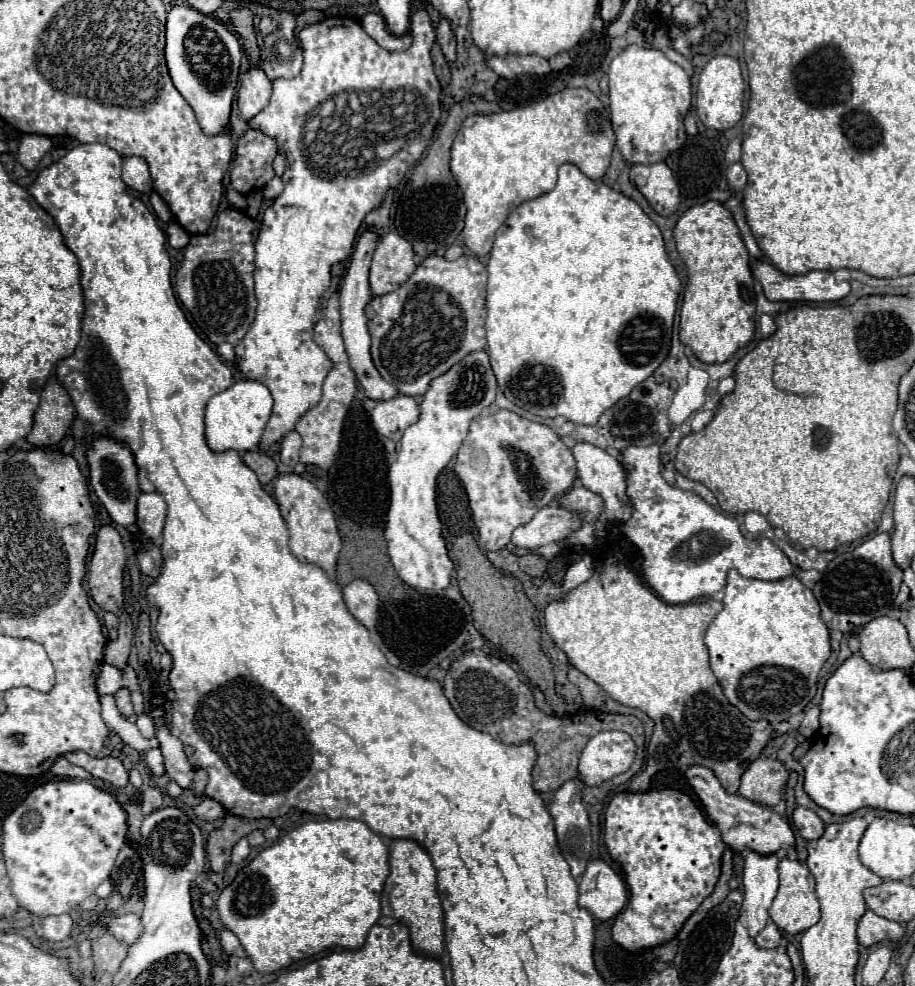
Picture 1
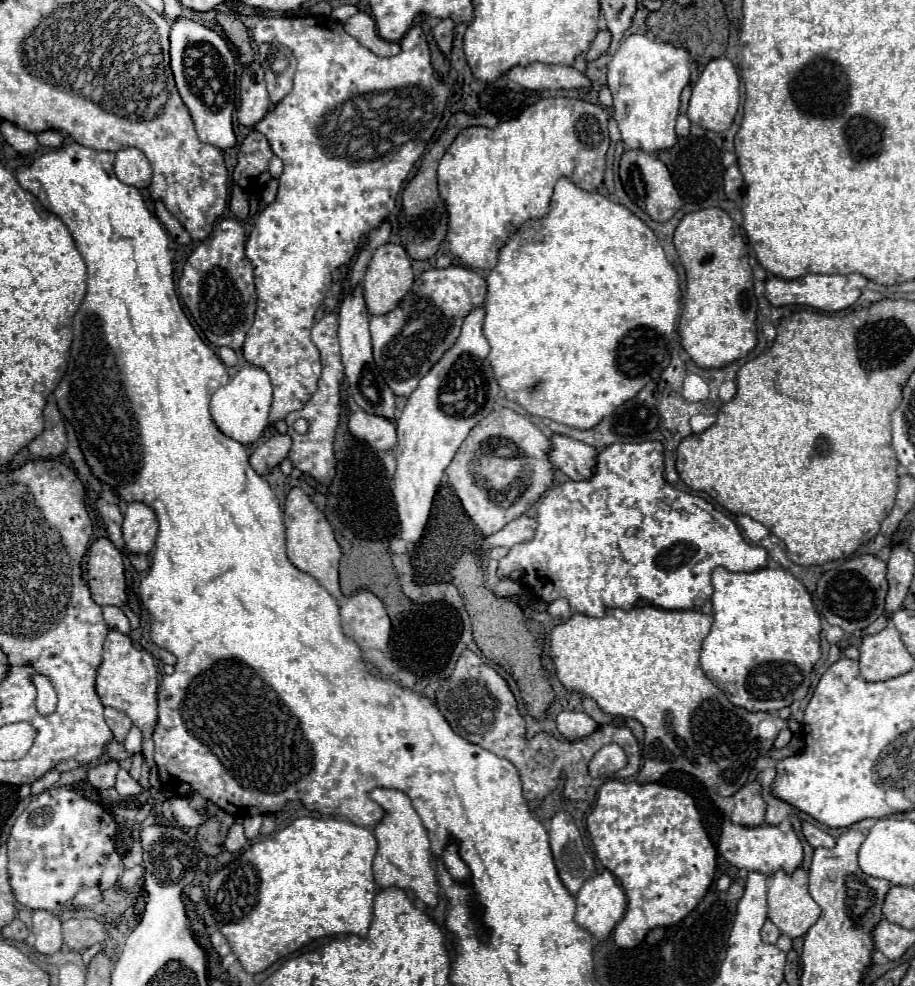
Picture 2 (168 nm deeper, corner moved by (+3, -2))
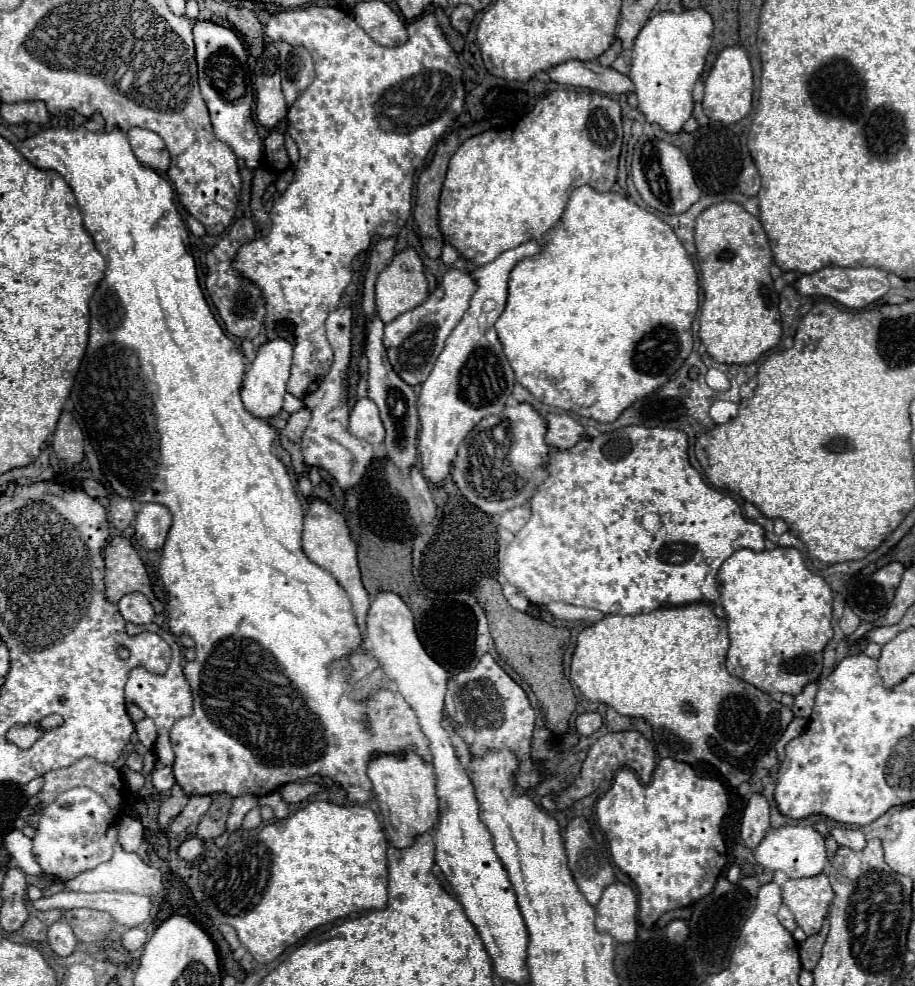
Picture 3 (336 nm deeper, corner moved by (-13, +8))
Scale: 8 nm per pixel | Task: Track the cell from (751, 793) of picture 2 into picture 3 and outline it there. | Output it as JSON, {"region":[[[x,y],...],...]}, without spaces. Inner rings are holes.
{"region":[[[754,794],[744,810],[740,836],[748,850],[754,850],[770,830],[770,806],[762,794]]]}

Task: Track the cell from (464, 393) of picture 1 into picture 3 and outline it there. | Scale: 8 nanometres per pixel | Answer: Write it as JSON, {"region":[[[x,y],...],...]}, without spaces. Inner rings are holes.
{"region":[[[528,240],[512,250],[502,252],[494,262],[472,270],[472,278],[478,288],[472,294],[470,308],[446,340],[432,374],[422,382],[418,394],[418,416],[422,426],[418,434],[418,450],[424,476],[436,486],[440,486],[450,474],[452,458],[456,456],[458,444],[466,438],[468,430],[472,430],[472,426],[476,426],[482,418],[496,414],[506,406],[506,398],[514,386],[514,372],[502,352],[494,324],[506,306],[512,268],[520,260],[540,252],[542,246],[538,240]]]}

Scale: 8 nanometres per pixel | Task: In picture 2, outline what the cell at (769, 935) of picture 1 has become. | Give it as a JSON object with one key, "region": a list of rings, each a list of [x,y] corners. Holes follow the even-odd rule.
{"region":[[[768,920],[768,922],[762,926],[762,940],[764,940],[766,944],[776,944],[778,936],[780,936],[780,930]]]}

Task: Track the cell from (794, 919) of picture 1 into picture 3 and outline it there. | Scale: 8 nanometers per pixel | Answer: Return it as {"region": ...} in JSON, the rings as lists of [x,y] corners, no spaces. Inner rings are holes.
{"region":[[[826,874],[796,878],[784,884],[782,900],[792,910],[798,926],[806,932],[806,936],[812,936],[822,928],[828,906],[834,900],[834,890]]]}

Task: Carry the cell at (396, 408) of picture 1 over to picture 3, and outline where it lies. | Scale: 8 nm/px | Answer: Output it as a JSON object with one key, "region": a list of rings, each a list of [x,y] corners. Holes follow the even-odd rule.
{"region":[[[360,398],[354,404],[348,420],[348,430],[352,436],[370,444],[378,444],[384,440],[384,424],[380,422],[378,408],[370,398]]]}

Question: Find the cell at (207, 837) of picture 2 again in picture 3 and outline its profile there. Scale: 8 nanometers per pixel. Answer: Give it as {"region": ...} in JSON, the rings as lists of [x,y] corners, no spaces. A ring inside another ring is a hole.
{"region":[[[212,794],[212,806],[202,816],[202,820],[200,820],[198,828],[196,828],[196,836],[202,838],[204,842],[208,842],[208,840],[214,840],[220,834],[224,834],[230,806],[232,806],[232,796]]]}

